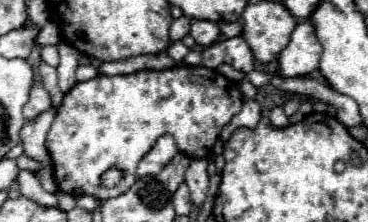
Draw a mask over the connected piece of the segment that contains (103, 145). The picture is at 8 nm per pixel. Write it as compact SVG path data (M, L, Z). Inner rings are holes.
M180 65L180 67L166 69L166 71L146 69L146 71L138 71L132 75L116 75L116 77L98 75L90 81L76 83L74 87L70 87L70 91L64 93L60 107L56 109L54 123L46 137L46 149L54 163L54 177L56 177L58 189L74 197L92 195L102 203L112 197L118 197L132 187L132 183L136 181L136 173L134 173L136 163L152 149L158 137L168 133L176 139L184 155L192 159L206 157L210 149L214 147L220 129L230 121L232 115L240 111L240 107L242 107L242 95L240 95L238 83L202 65L200 67ZM110 167L124 169L124 177L120 185L114 189L106 189L100 185L102 173Z

